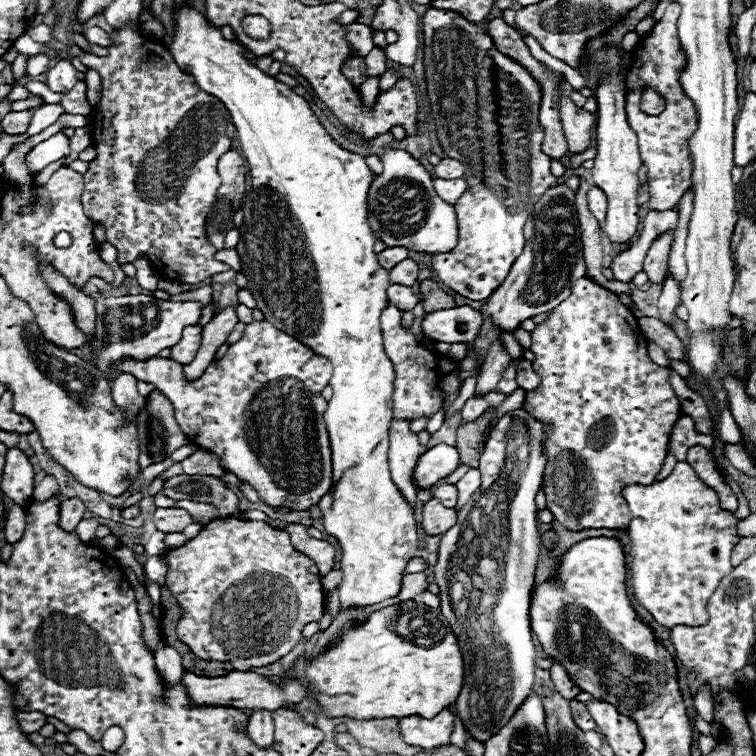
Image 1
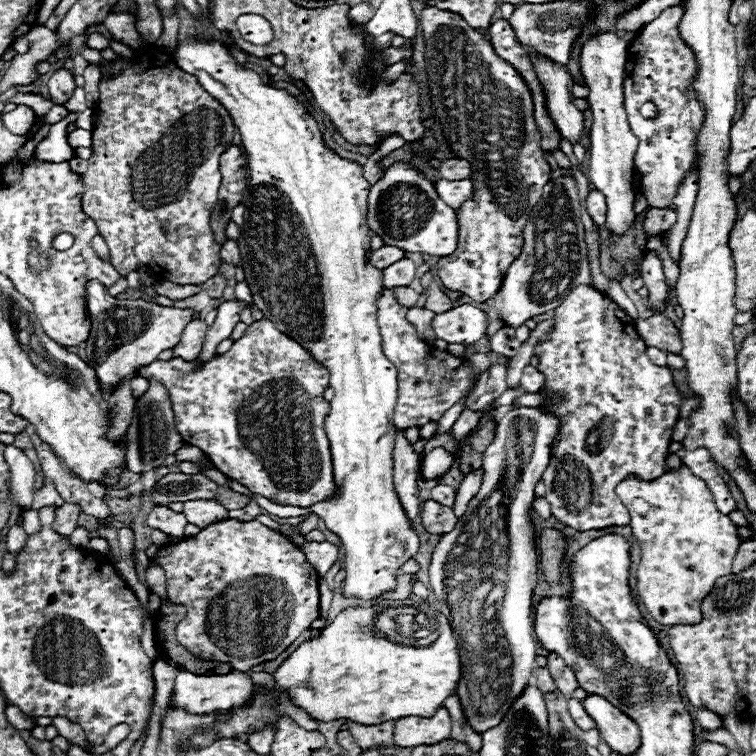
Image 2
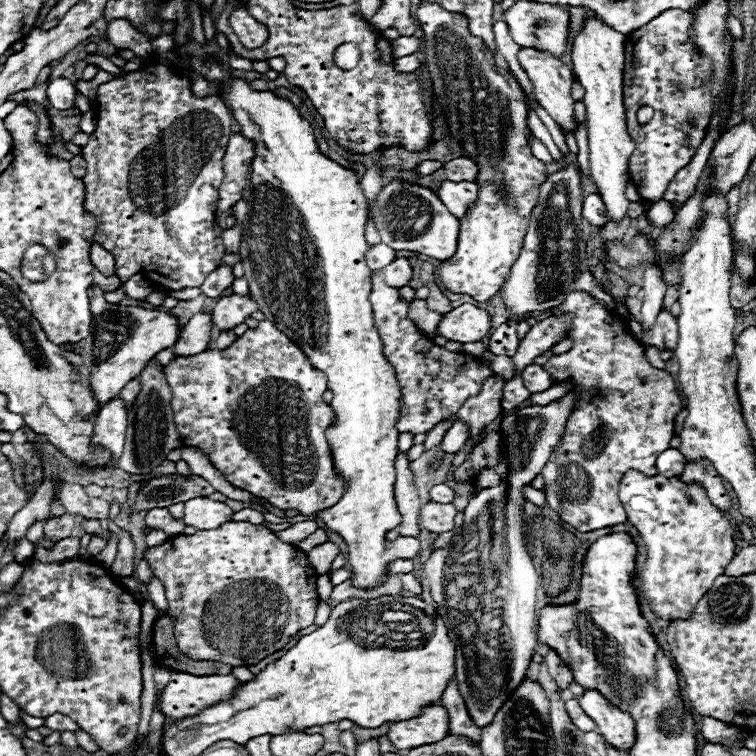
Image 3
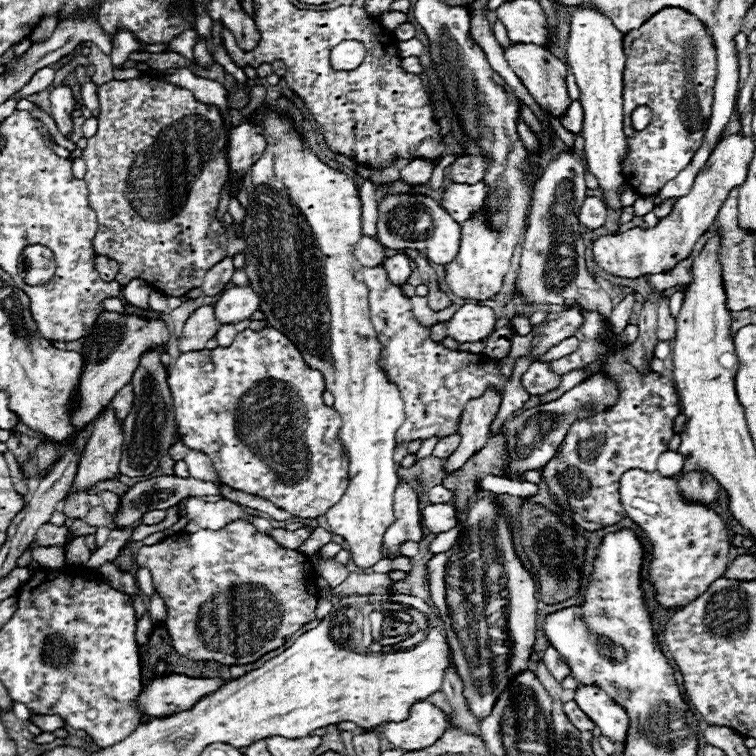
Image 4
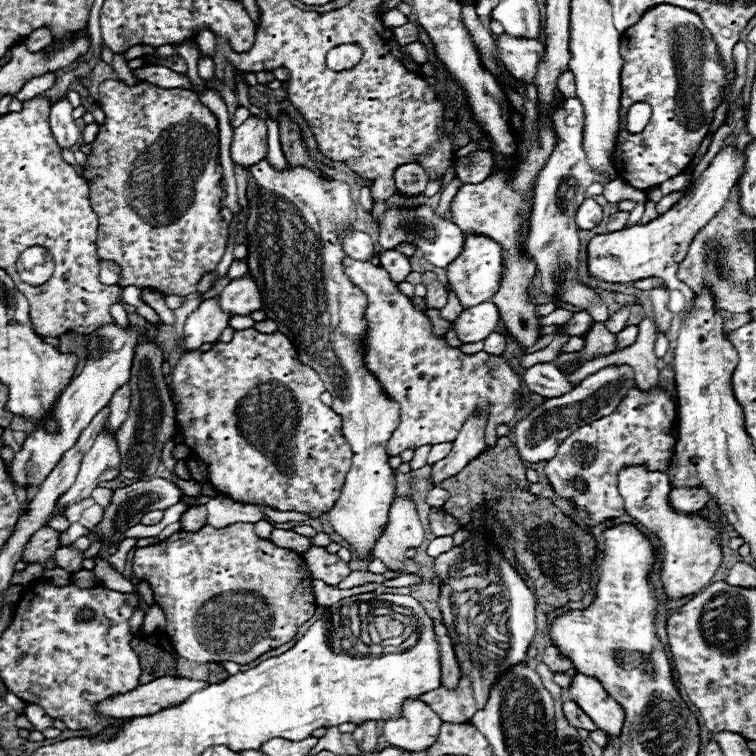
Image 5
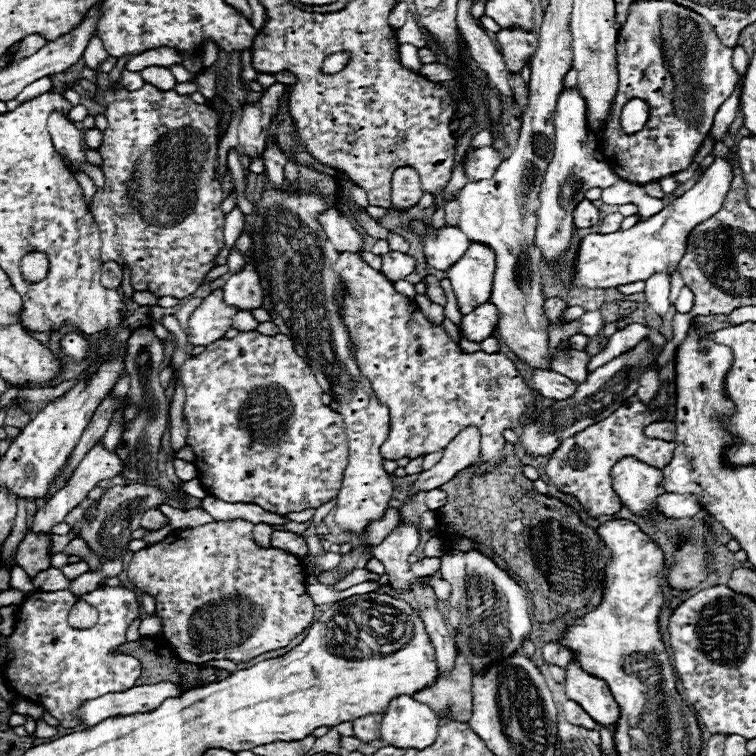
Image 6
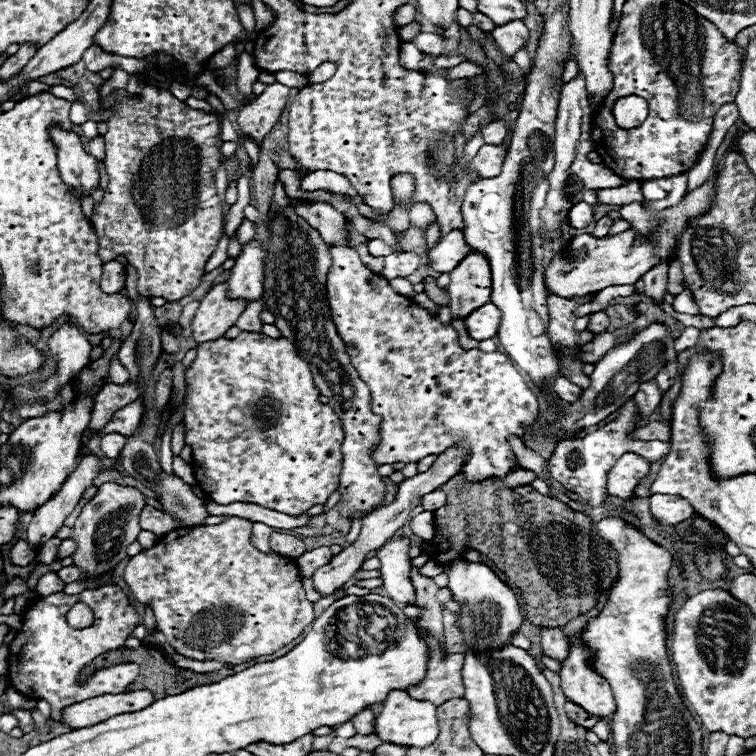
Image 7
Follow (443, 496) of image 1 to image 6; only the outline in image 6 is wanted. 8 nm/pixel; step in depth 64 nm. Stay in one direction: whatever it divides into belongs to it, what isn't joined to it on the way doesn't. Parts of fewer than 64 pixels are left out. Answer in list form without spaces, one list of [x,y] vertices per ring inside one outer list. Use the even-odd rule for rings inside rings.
[[[436,488],[436,490],[426,492],[426,500],[424,500],[424,504],[426,504],[428,510],[434,510],[434,512],[436,512],[438,508],[442,508],[442,506],[446,504],[446,500],[448,500],[446,492],[440,490],[440,488]]]

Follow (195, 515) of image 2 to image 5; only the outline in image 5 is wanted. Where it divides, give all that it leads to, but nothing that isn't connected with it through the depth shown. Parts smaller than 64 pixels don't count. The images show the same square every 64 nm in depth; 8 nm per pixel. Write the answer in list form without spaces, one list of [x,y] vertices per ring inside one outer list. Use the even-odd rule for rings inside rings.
[[[212,496],[206,504],[208,510],[208,520],[206,524],[214,526],[214,528],[222,528],[234,522],[250,522],[256,524],[260,520],[270,520],[258,506],[254,504],[236,504],[224,496]]]

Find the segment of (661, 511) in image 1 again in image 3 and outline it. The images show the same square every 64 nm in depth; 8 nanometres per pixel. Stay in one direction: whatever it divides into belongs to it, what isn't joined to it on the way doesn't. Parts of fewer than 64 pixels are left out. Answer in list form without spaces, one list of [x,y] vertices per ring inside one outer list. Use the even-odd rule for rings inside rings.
[[[628,470],[620,480],[618,498],[646,546],[646,562],[640,570],[644,598],[664,620],[690,616],[696,602],[726,572],[734,556],[730,522],[710,504],[700,486],[686,486],[680,478],[660,474],[646,478],[638,470]]]

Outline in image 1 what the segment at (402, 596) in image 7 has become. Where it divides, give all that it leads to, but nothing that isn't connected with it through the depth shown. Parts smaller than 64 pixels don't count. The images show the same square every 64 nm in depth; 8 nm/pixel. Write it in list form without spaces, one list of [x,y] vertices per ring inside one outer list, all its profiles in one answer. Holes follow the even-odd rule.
[[[392,420],[392,444],[390,444],[390,472],[392,480],[402,492],[404,500],[414,510],[418,486],[414,486],[412,474],[418,464],[418,458],[424,454],[424,446],[420,446],[418,436],[410,432],[410,422]]]

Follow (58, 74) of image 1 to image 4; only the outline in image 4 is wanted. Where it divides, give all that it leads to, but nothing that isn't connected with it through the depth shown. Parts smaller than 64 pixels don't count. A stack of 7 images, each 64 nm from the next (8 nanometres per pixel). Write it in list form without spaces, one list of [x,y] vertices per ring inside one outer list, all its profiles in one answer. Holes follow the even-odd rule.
[[[58,86],[50,94],[50,114],[62,136],[68,136],[74,132],[74,124],[72,124],[74,108],[76,108],[76,100],[68,86]]]

